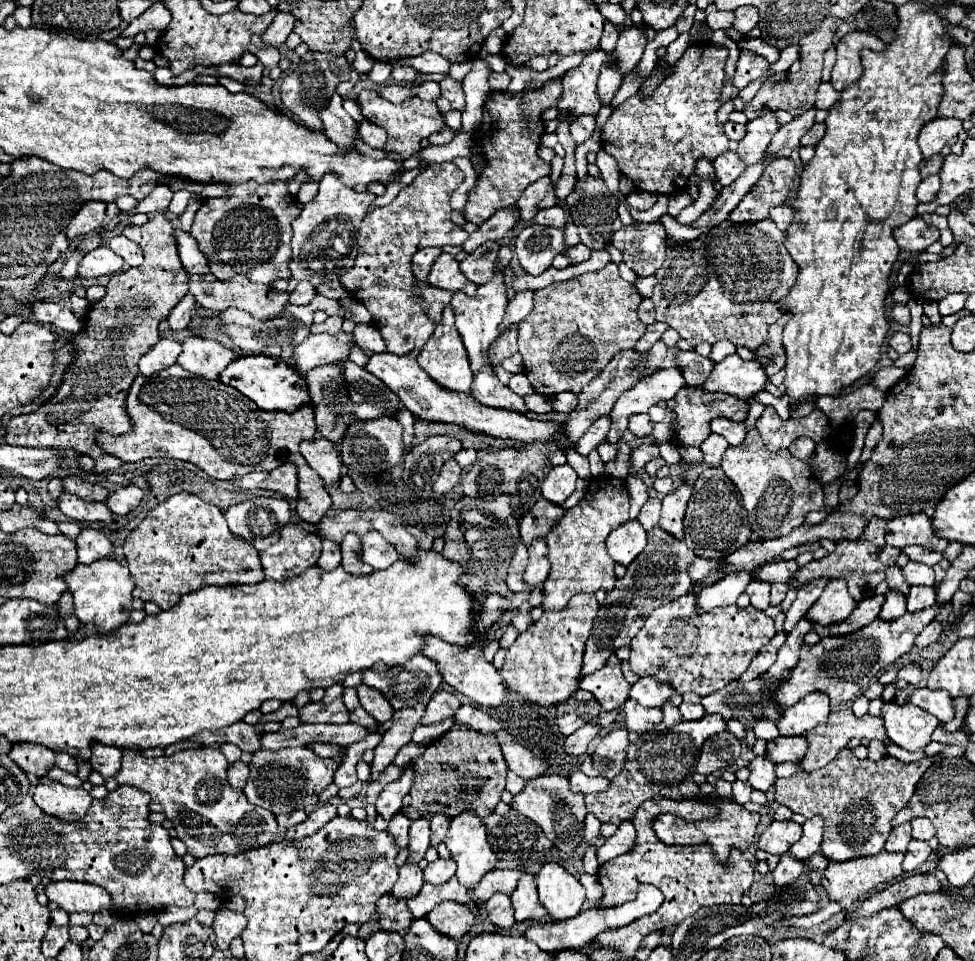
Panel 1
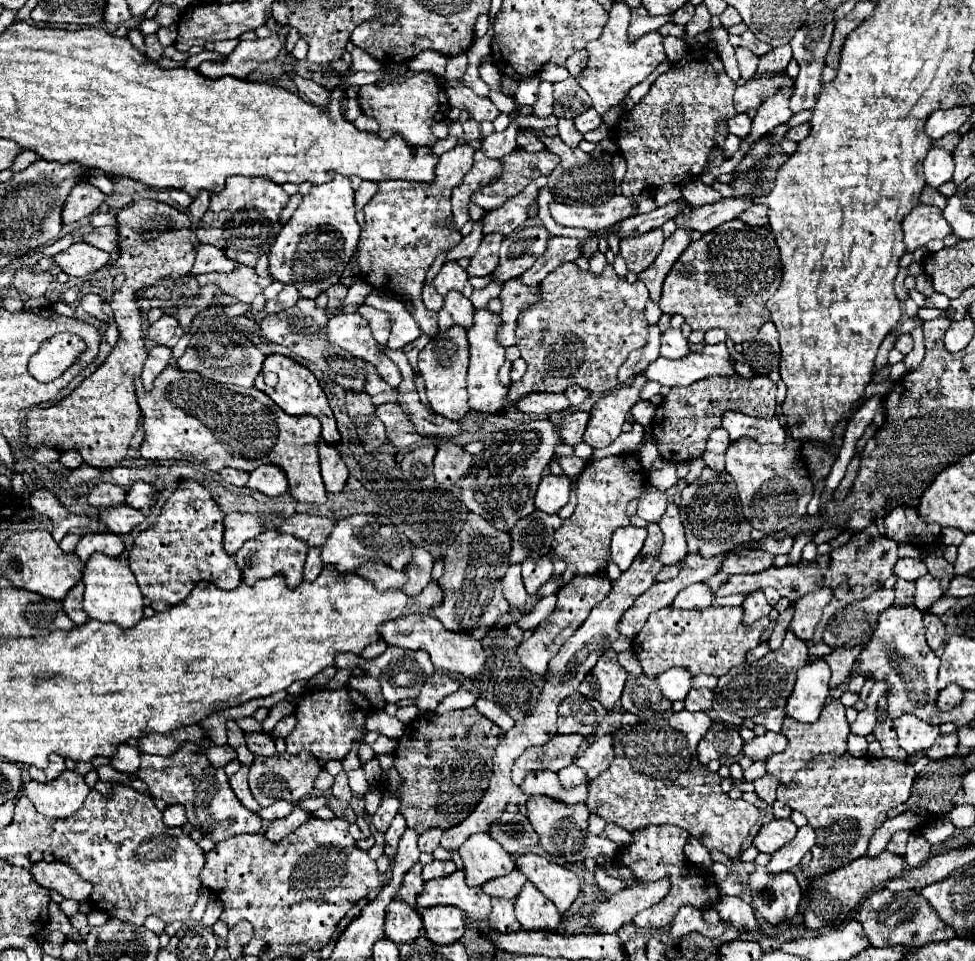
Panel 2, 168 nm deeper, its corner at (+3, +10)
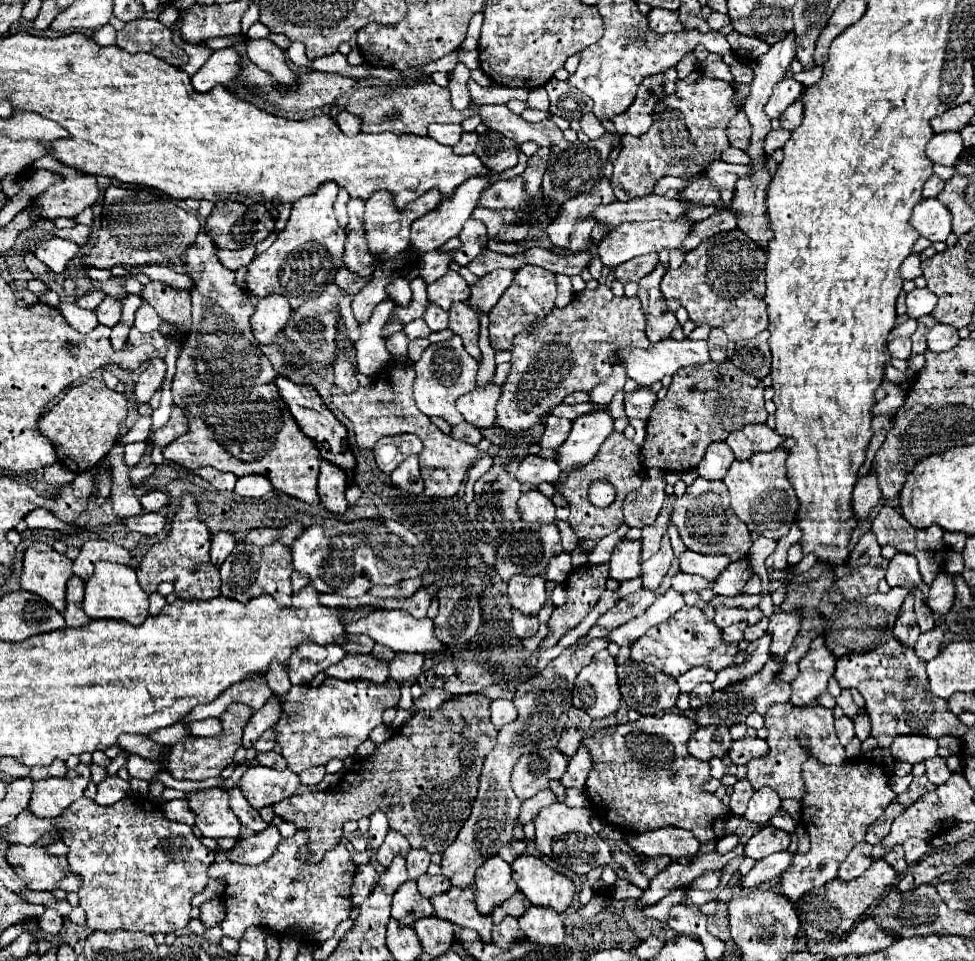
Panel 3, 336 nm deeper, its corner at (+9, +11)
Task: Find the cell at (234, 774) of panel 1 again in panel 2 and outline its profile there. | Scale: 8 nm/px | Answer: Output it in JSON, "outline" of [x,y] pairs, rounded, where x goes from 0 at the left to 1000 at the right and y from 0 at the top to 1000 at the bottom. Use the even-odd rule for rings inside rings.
{"outline":[[[248,796],[248,798],[236,809],[236,819],[238,819],[238,823],[242,825],[242,829],[244,829],[254,842],[258,842],[258,844],[267,844],[267,838],[263,838],[263,834],[261,834],[256,821],[254,821],[254,813],[252,813],[252,809],[254,809],[254,798]]]}

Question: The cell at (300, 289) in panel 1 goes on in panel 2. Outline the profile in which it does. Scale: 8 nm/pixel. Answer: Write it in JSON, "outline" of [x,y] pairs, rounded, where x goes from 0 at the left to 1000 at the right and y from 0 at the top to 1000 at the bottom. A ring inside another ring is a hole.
{"outline":[[[299,294],[291,297],[289,305],[287,305],[283,311],[279,311],[279,313],[275,313],[275,315],[273,315],[273,324],[271,324],[271,326],[267,326],[267,328],[263,330],[263,334],[267,334],[269,330],[273,330],[273,328],[277,328],[277,326],[283,326],[283,324],[289,324],[289,322],[299,319],[306,311],[308,311],[308,305],[306,305],[304,297],[299,297]]]}

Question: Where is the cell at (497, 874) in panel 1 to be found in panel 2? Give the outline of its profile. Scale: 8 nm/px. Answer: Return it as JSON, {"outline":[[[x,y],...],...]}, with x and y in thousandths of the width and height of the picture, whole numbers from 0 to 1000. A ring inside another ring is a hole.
{"outline":[[[527,902],[525,908],[519,908],[515,913],[498,917],[494,921],[494,927],[501,929],[503,933],[521,933],[521,935],[527,935],[529,929],[533,927],[533,923],[537,921],[537,917],[539,917],[537,908],[531,902]]]}

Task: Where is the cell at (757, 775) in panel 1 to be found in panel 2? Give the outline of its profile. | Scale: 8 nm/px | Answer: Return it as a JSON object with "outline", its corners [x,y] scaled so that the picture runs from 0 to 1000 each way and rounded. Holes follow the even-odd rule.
{"outline":[[[786,804],[784,809],[779,809],[779,811],[773,813],[773,819],[775,819],[777,829],[784,831],[788,838],[792,838],[796,834],[796,819],[798,819],[796,809],[792,809],[792,806]]]}

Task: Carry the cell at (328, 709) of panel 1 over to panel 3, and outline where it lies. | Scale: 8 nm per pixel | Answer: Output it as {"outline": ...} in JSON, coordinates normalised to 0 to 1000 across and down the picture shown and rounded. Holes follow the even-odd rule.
{"outline":[[[273,760],[267,768],[265,768],[265,772],[261,774],[261,778],[263,778],[263,783],[277,783],[279,778],[281,778],[281,762],[277,762],[277,760]]]}

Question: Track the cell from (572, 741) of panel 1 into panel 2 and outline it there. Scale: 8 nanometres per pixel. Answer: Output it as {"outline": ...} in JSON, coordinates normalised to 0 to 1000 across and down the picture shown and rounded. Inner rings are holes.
{"outline":[[[595,763],[568,765],[562,773],[539,779],[525,798],[525,813],[531,817],[542,802],[554,802],[554,800],[574,802],[576,798],[589,792],[597,771],[599,767]]]}

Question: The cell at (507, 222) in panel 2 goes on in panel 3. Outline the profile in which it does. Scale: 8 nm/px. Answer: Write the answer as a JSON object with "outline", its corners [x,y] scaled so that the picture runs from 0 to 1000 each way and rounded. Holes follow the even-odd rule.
{"outline":[[[482,227],[474,241],[470,243],[472,248],[472,258],[464,264],[464,271],[470,275],[470,277],[478,277],[482,271],[486,271],[496,258],[498,258],[498,252],[501,252],[501,246],[498,246],[498,235],[492,231],[492,229],[486,229]]]}

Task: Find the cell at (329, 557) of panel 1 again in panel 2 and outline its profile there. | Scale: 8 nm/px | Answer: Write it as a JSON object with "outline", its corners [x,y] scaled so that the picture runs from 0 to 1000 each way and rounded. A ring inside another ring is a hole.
{"outline":[[[320,569],[314,582],[314,590],[312,590],[312,602],[324,602],[326,594],[330,592],[330,582],[328,582],[328,569]]]}

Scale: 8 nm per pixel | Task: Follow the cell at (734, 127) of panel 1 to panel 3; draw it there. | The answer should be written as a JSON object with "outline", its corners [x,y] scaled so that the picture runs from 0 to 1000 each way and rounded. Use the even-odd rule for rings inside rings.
{"outline":[[[759,114],[747,129],[747,146],[753,154],[765,156],[769,150],[769,127],[765,125],[765,119]]]}

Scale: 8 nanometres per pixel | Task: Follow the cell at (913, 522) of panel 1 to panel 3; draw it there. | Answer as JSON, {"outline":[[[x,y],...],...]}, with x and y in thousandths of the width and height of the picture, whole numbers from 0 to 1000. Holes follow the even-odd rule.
{"outline":[[[907,527],[907,529],[901,533],[901,537],[894,541],[892,552],[898,556],[903,568],[913,566],[913,568],[917,568],[921,574],[931,574],[931,576],[939,579],[942,585],[944,585],[944,597],[946,597],[946,604],[948,604],[950,610],[954,610],[954,608],[958,606],[958,601],[960,601],[966,593],[970,593],[970,566],[968,566],[968,562],[966,562],[968,552],[966,552],[964,547],[954,547],[954,549],[942,552],[942,549],[933,547],[933,545],[929,543],[929,539],[927,539],[921,531],[917,531],[917,529],[913,529],[913,527]]]}

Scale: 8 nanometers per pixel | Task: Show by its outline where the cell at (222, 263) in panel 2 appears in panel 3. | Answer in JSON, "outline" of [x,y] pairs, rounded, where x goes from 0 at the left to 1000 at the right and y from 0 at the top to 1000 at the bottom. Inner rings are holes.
{"outline":[[[248,258],[248,260],[224,260],[224,268],[236,281],[244,281],[254,277],[263,268],[263,258]]]}

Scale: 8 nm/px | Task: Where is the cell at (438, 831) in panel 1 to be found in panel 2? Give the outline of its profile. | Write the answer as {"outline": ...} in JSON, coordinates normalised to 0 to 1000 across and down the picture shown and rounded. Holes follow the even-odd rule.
{"outline":[[[441,861],[441,863],[437,863],[437,865],[431,869],[431,875],[429,875],[431,886],[443,888],[443,886],[451,879],[451,871],[453,871],[453,863],[451,863],[451,861]]]}

